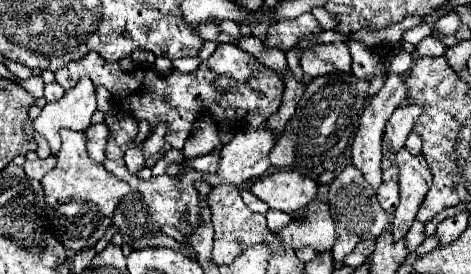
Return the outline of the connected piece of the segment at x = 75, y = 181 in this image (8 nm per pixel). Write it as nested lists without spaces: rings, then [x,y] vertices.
[[[61,130],[61,150],[55,154],[57,164],[41,178],[47,202],[49,230],[65,246],[65,250],[93,248],[113,222],[113,210],[120,199],[130,192],[129,185],[107,172],[101,164],[93,164],[85,150],[83,132]]]

